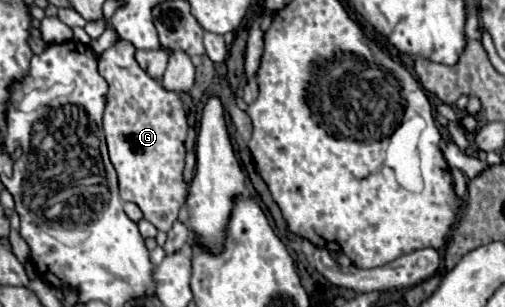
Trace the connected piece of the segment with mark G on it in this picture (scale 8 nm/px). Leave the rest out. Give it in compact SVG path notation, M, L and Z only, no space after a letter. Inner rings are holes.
M121 40L99 56L99 72L109 84L103 132L119 178L119 196L135 202L157 230L167 232L187 198L187 184L183 182L187 114L181 98L175 92L163 90L159 80L147 76L133 54L135 48Z

